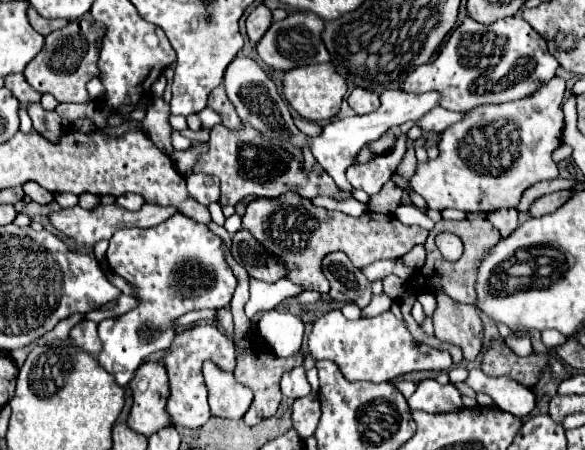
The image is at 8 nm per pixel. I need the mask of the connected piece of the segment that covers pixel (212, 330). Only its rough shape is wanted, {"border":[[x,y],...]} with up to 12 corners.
{"border":[[209,322],[179,332],[161,362],[173,426],[211,418],[201,364],[233,372],[235,346]]}

